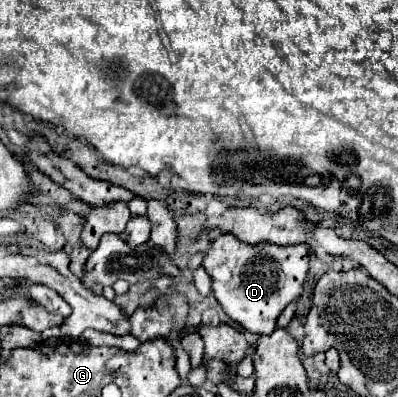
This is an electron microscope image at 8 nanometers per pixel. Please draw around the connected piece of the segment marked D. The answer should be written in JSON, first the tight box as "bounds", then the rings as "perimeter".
{"bounds":[202,235,308,335],"perimeter":[[[220,235],[212,241],[202,265],[214,279],[214,297],[224,313],[250,333],[270,335],[284,307],[302,295],[302,285],[308,275],[308,253],[308,245],[304,243],[286,247],[272,243],[246,245],[234,235]]]}

